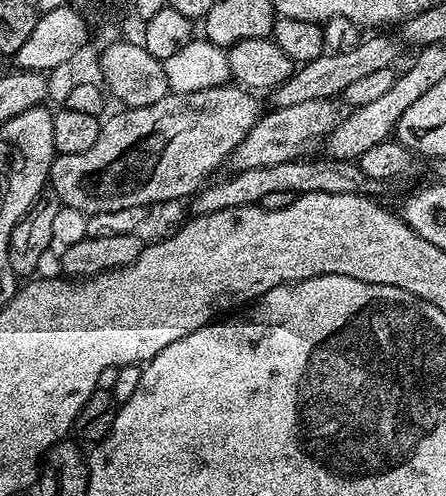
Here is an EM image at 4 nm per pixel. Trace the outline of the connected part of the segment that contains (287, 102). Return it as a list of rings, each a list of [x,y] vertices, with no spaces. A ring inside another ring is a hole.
[[[381,31],[378,37],[369,37],[361,41],[357,49],[345,49],[342,53],[326,51],[313,61],[304,62],[300,67],[294,68],[293,74],[285,82],[272,90],[273,105],[276,108],[291,107],[292,104],[304,103],[308,100],[323,100],[325,98],[335,99],[343,95],[351,83],[358,79],[367,79],[367,75],[375,71],[383,71],[398,63],[397,56],[400,55],[403,45],[396,36],[388,37],[388,32]]]

